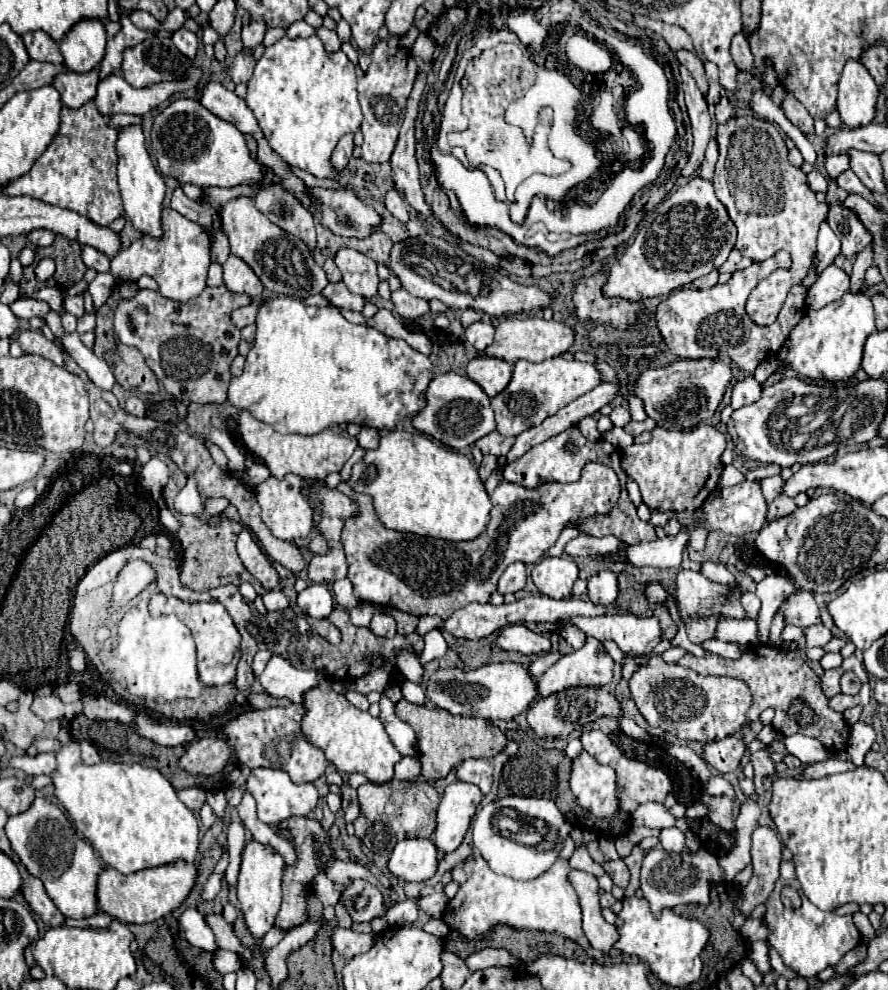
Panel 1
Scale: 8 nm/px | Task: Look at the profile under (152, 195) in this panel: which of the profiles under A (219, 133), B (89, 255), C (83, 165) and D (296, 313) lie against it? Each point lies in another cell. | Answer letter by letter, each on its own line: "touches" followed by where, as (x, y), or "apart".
A: touches (158, 170)
B: apart
C: touches (116, 172)
D: apart

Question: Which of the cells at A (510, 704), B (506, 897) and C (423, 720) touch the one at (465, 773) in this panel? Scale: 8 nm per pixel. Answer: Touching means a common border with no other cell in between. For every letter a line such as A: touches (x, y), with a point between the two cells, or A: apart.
A: apart
B: apart
C: touches (472, 758)

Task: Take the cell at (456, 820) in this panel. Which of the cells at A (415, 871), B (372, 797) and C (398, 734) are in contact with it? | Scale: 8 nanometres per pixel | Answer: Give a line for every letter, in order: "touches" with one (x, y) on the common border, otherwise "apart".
A: touches (436, 845)
B: touches (435, 816)
C: apart

